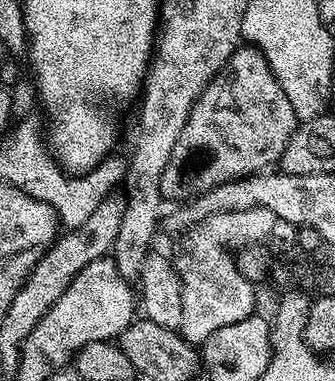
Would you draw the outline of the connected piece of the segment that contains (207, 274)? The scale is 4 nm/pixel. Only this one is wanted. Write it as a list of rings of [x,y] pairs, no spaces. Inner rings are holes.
[[[250,207],[248,211],[223,211],[219,215],[211,215],[205,221],[197,222],[180,238],[181,250],[178,251],[177,257],[175,256],[175,264],[177,273],[181,276],[182,291],[182,319],[179,332],[186,341],[203,343],[208,337],[215,335],[219,327],[227,327],[227,323],[239,323],[239,319],[254,316],[256,309],[253,308],[257,305],[257,297],[253,294],[255,285],[240,274],[234,251],[240,251],[246,245],[264,242],[269,239],[265,237],[271,236],[273,228],[278,228],[278,225],[277,216],[267,211],[267,207]]]

